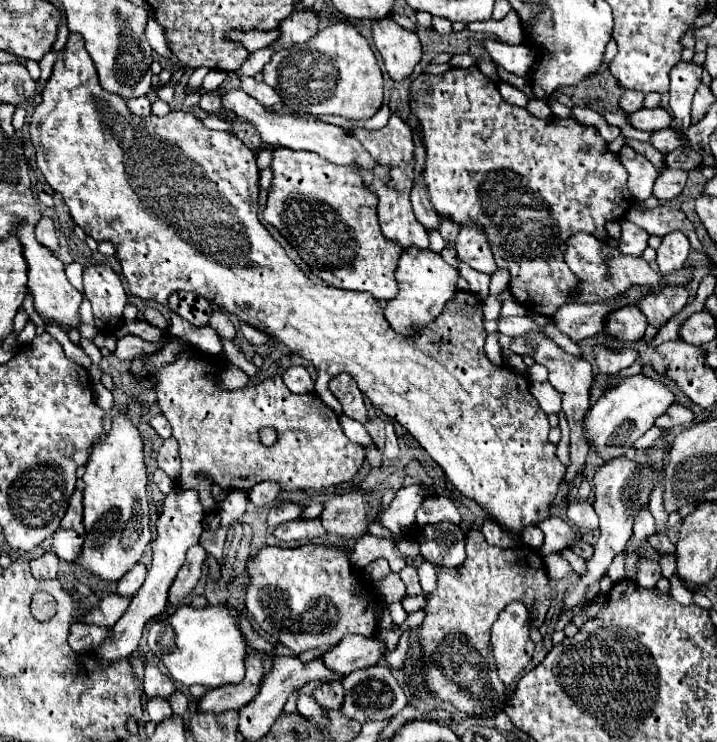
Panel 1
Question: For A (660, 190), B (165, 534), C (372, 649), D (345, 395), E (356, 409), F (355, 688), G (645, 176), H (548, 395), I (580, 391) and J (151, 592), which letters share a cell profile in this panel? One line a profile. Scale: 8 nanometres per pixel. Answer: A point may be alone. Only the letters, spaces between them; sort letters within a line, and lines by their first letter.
A
B J
C
D E
F
G
H
I

